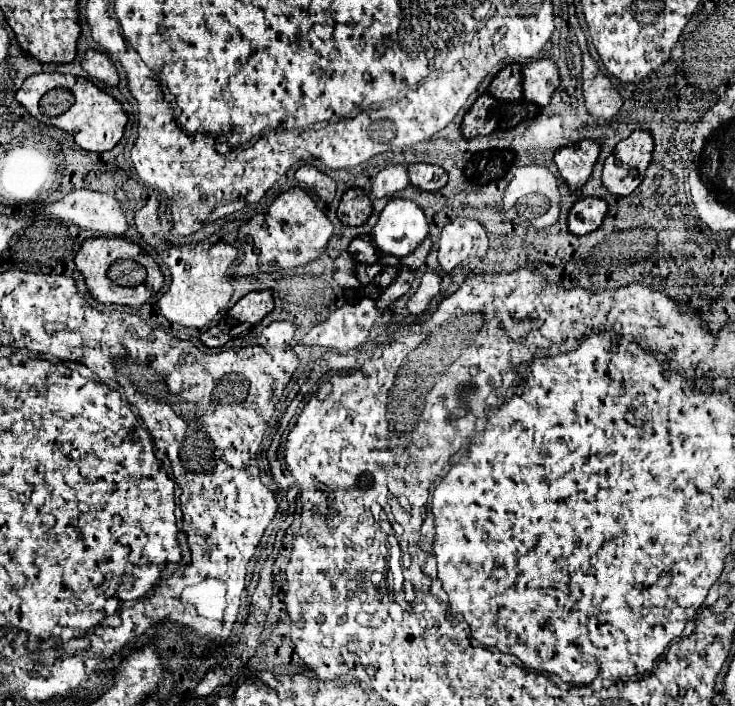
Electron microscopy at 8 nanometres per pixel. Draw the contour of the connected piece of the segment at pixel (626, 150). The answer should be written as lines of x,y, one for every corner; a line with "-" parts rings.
633,131
607,157
603,167
603,185
619,197
633,193
645,177
651,153
653,135
649,131

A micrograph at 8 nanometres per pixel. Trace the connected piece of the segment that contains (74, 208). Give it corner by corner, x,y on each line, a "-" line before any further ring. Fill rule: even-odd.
88,189
71,191
61,201
40,208
39,214
55,215
97,235
123,237
129,229
123,205
115,197

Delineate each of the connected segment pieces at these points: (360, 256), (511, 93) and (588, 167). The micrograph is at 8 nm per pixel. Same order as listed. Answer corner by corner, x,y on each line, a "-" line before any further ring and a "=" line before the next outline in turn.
369,235
353,239
351,245
349,245
349,253
357,263
367,263
367,265
373,265
373,263
377,263
381,259
379,249
375,249
=
511,63
497,73
491,81
489,93
501,101
519,101
523,99
523,73
519,63
=
585,139
579,143
571,143
561,147
555,153
555,163
559,167
561,177
569,185
569,189
579,189
593,173
593,165
599,159
599,143
593,139

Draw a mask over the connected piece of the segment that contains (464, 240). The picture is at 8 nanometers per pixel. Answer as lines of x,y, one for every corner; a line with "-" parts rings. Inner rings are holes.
455,219
443,227
438,246
441,269
451,273
467,257
485,257
489,251
487,229
473,219

